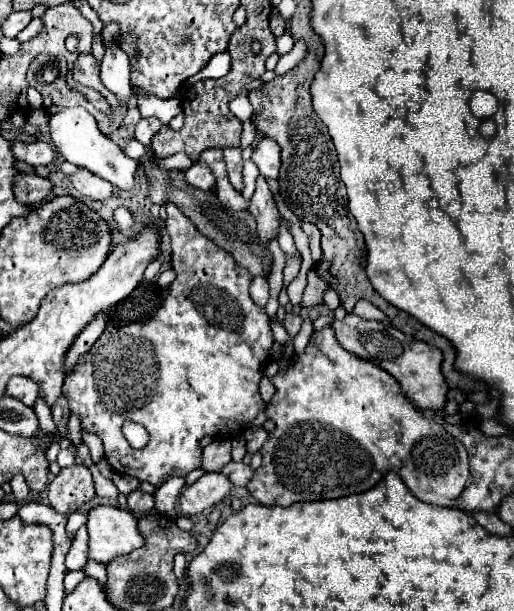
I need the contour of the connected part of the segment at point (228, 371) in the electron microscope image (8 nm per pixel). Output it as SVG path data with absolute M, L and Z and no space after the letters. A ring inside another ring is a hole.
M168 202L166 210L166 230L172 240L172 270L176 272L166 300L156 314L144 322L106 328L92 350L68 372L68 380L62 388L68 392L70 410L80 416L82 426L102 438L106 460L112 464L114 472L146 480L156 488L168 478L186 476L200 466L200 440L204 436L234 438L234 432L254 422L266 408L258 386L264 376L262 370L270 362L270 348L274 342L266 310L250 298L251 274L240 270L232 254L200 234L194 222L188 220L174 202ZM124 420L146 426L150 442L144 448L134 450L124 442L120 432Z

